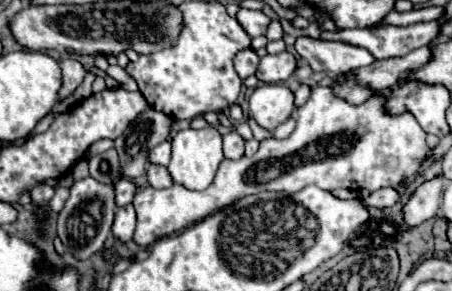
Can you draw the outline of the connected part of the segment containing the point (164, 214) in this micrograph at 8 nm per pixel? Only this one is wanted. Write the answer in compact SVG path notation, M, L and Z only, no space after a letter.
M377 90L373 98L369 98L361 106L353 104L323 104L327 100L307 100L301 108L297 108L297 128L295 132L285 138L285 140L263 140L259 150L247 158L239 160L223 160L219 166L219 172L213 180L213 184L207 190L193 192L187 190L181 184L173 184L171 188L157 190L157 188L143 188L133 200L135 212L137 212L137 230L135 230L135 242L139 246L151 246L155 240L181 232L183 228L189 228L191 224L201 222L203 218L215 214L215 210L223 210L231 206L231 202L241 200L243 196L249 194L259 194L265 190L281 190L287 194L299 192L301 188L315 184L323 190L335 190L335 188L353 188L355 192L365 188L369 192L379 190L379 188L395 188L401 184L405 178L413 176L423 162L423 158L429 152L429 146L425 142L427 134L425 130L417 124L417 120L411 114L401 114L401 116L387 116L383 112L385 96L391 92L387 90Z

